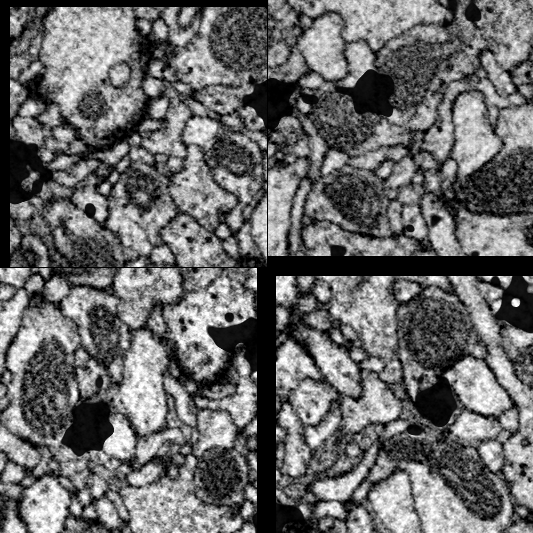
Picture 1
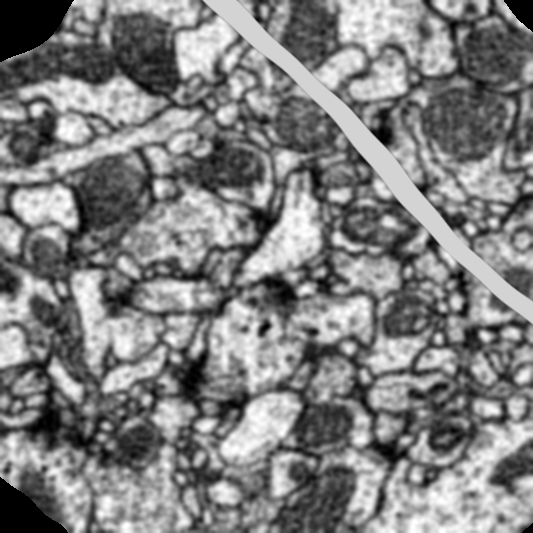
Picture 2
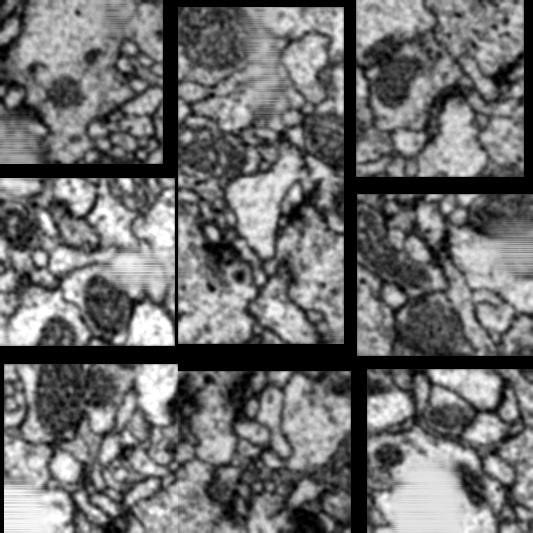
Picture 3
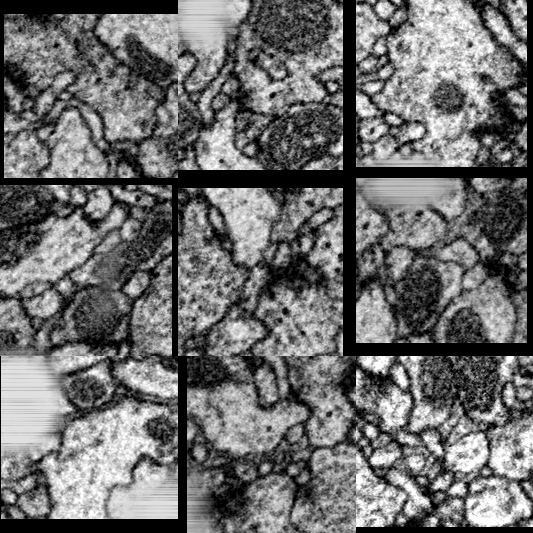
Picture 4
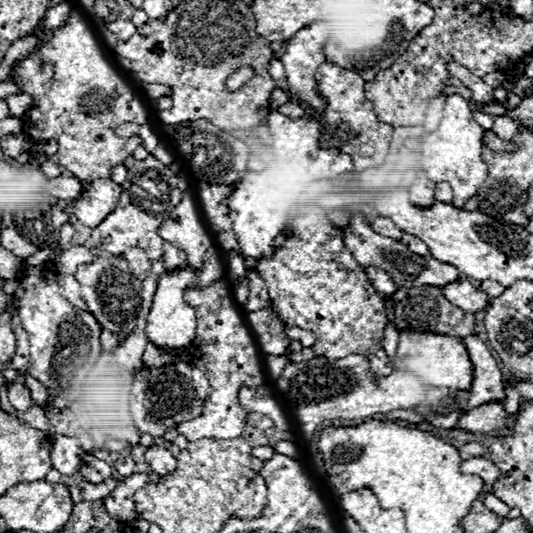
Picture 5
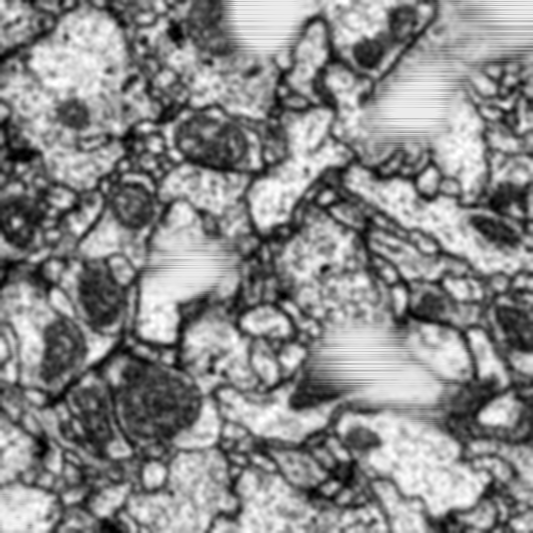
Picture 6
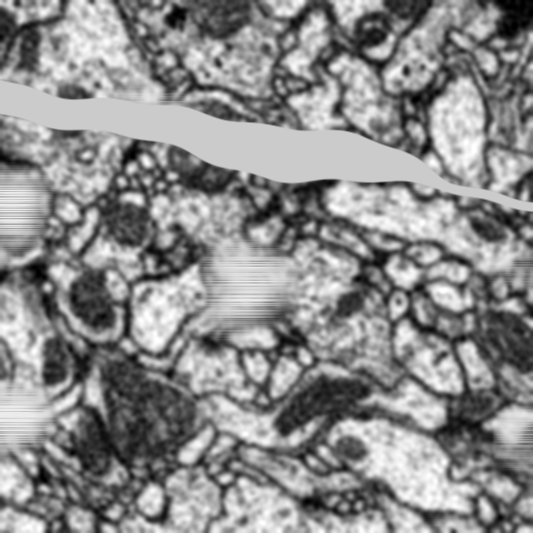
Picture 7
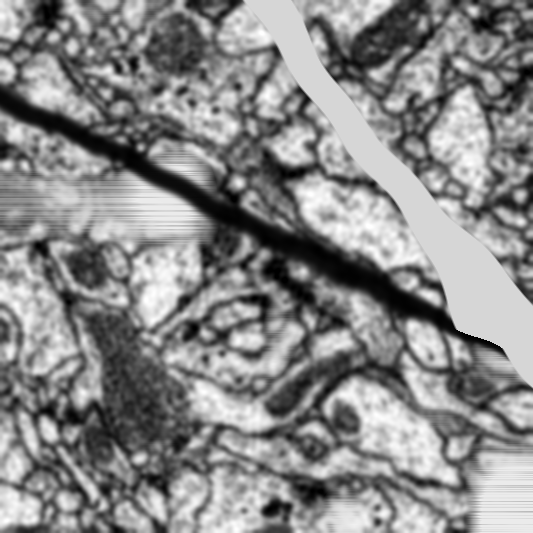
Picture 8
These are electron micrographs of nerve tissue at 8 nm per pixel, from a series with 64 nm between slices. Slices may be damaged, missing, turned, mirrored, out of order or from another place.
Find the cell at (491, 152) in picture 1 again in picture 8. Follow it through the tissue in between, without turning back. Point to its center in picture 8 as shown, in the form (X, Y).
(459, 135)

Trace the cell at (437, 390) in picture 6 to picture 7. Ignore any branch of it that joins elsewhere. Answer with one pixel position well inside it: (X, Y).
(145, 416)

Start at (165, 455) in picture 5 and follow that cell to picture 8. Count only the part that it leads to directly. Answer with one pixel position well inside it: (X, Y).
(153, 500)

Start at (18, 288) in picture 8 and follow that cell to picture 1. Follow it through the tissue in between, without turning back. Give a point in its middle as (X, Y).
(42, 394)

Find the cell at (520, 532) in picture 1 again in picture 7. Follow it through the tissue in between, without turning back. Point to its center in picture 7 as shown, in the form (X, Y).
(454, 528)

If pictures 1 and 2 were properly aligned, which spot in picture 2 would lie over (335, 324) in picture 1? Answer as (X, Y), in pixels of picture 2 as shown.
(182, 265)

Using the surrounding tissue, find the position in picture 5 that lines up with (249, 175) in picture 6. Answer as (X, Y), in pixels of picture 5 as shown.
(234, 183)

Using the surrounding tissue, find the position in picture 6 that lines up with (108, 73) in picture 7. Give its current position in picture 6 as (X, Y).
(103, 89)

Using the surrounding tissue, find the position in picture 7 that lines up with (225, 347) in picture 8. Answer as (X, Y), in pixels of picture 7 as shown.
(233, 362)

